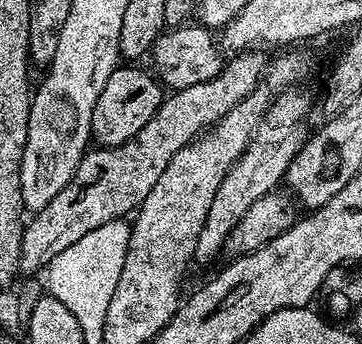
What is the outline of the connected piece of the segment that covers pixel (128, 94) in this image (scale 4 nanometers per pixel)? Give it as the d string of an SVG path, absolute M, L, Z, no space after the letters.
M118 66L111 78L107 78L107 86L103 86L99 102L95 102L95 110L91 114L92 139L102 148L114 148L127 142L127 138L135 138L135 134L139 134L139 130L151 122L162 102L162 85L137 67L141 66Z

